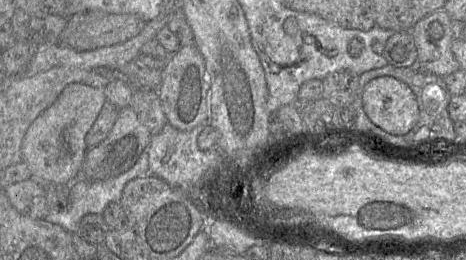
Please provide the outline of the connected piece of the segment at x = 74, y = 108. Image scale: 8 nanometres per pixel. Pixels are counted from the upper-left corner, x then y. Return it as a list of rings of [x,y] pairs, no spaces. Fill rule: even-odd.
[[[83,82],[71,83],[63,89],[56,101],[39,114],[24,135],[21,145],[22,161],[27,163],[31,171],[31,178],[43,184],[70,185],[80,177],[82,162],[89,149],[85,137],[105,102],[104,89],[86,85]]]

